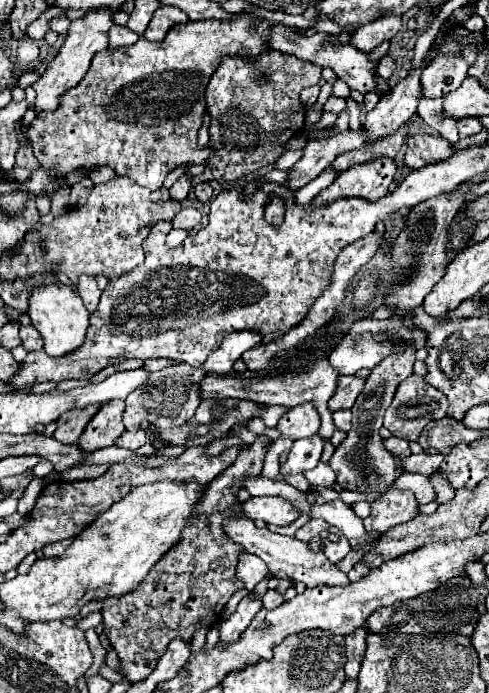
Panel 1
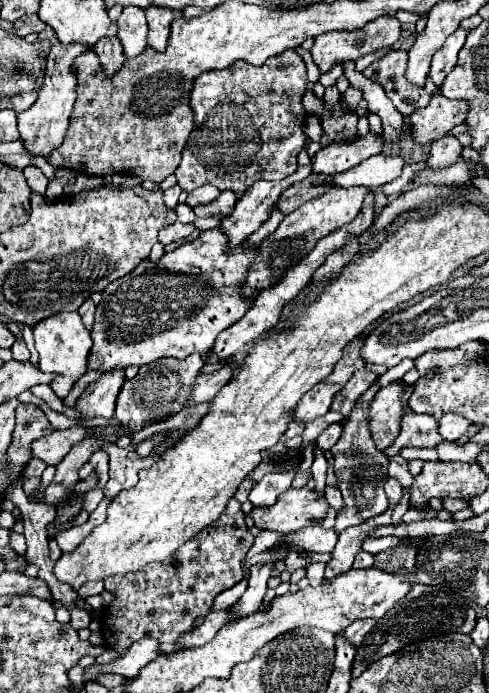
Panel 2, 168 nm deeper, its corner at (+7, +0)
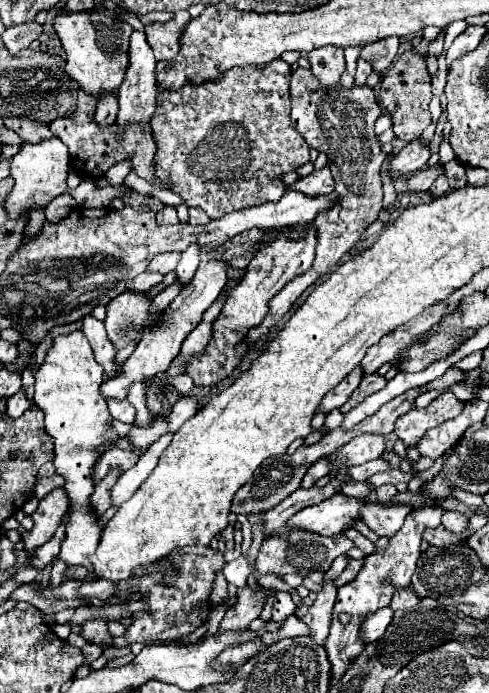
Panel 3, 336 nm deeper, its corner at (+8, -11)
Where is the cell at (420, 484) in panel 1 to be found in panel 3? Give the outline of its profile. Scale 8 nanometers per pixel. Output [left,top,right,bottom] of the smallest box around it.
[442,511,468,533]

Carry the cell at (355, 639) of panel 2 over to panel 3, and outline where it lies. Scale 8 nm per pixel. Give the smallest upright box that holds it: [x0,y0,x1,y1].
[362,607,394,643]

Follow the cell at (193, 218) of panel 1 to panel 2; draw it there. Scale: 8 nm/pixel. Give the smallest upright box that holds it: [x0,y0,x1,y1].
[159,220,195,244]

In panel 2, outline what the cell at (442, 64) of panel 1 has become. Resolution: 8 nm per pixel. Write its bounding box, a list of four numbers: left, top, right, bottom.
[429,28,467,88]

